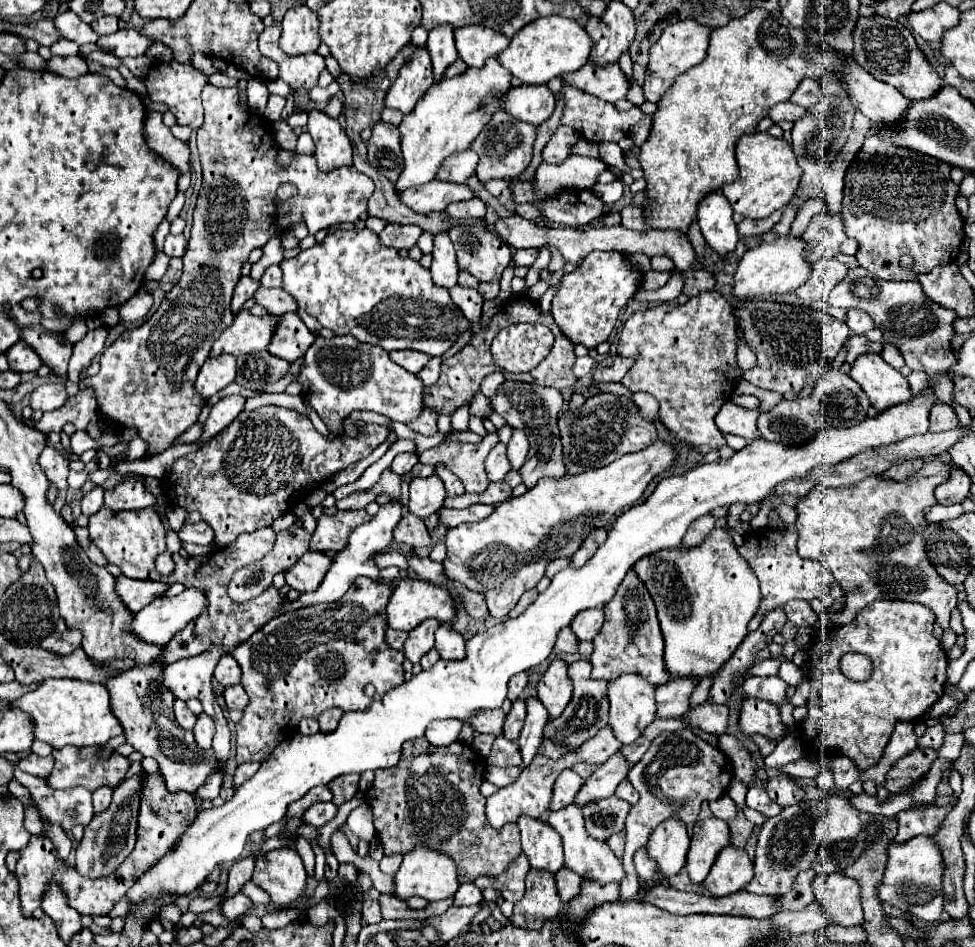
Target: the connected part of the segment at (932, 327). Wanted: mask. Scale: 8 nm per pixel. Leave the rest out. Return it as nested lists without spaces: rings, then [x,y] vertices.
[[[854,267],[848,269],[846,277],[832,289],[828,303],[830,307],[842,309],[864,309],[874,319],[874,325],[884,333],[884,341],[894,343],[900,349],[906,365],[912,367],[912,371],[924,369],[928,375],[944,373],[956,361],[950,341],[954,337],[952,323],[958,315],[952,309],[942,309],[942,305],[934,305],[934,301],[928,301],[928,297],[922,293],[922,285],[918,285],[916,281],[882,281],[870,271]]]

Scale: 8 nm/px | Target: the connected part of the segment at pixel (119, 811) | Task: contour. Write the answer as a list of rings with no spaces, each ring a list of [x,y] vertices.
[[[142,773],[124,779],[112,793],[112,803],[104,813],[98,813],[90,825],[84,829],[84,837],[78,845],[78,873],[88,875],[90,879],[104,877],[122,865],[122,861],[132,853],[136,845],[136,827],[138,827],[138,801],[142,797]]]

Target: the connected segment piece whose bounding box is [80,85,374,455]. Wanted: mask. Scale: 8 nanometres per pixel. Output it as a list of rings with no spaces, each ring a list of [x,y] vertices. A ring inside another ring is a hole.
[[[206,85],[204,91],[202,91],[202,103],[204,103],[204,125],[202,129],[198,129],[198,153],[200,153],[200,163],[202,163],[202,189],[200,189],[200,197],[196,201],[196,209],[194,209],[194,219],[192,219],[192,235],[190,235],[190,241],[188,241],[188,249],[184,253],[184,271],[182,271],[182,277],[180,281],[176,283],[176,287],[172,287],[172,291],[164,297],[160,309],[146,321],[142,323],[140,327],[136,329],[126,329],[100,357],[100,373],[96,377],[86,377],[84,381],[80,381],[80,389],[82,387],[94,387],[96,389],[96,397],[98,397],[98,409],[100,413],[116,427],[116,429],[126,429],[126,427],[136,427],[138,429],[138,435],[142,439],[146,439],[150,443],[150,449],[148,453],[150,455],[158,455],[162,451],[166,451],[172,441],[176,437],[180,437],[188,427],[192,427],[202,411],[202,399],[196,395],[194,391],[194,381],[196,381],[196,375],[202,367],[202,363],[206,361],[210,349],[212,349],[212,343],[222,335],[222,331],[234,321],[232,317],[232,311],[230,311],[230,301],[232,301],[232,293],[234,293],[234,285],[238,283],[240,279],[240,269],[242,265],[248,261],[248,255],[252,249],[258,249],[258,247],[264,247],[272,237],[276,235],[282,235],[286,229],[290,229],[292,225],[296,223],[306,223],[308,225],[308,231],[310,235],[318,233],[320,229],[326,229],[330,225],[338,225],[338,223],[354,223],[356,219],[360,219],[364,213],[366,213],[366,205],[368,205],[368,199],[370,195],[374,193],[374,183],[370,177],[366,177],[364,173],[358,173],[354,167],[340,167],[340,169],[334,169],[330,173],[322,173],[318,167],[316,167],[316,159],[314,155],[294,155],[290,165],[288,167],[282,167],[278,163],[278,153],[280,153],[280,145],[276,143],[274,139],[274,133],[272,133],[272,127],[270,123],[262,117],[262,115],[254,115],[248,107],[240,107],[240,89],[238,87],[214,87],[214,85]],[[284,181],[290,181],[298,187],[298,193],[294,199],[288,199],[288,201],[278,201],[276,197],[276,187]],[[208,231],[228,231],[228,247],[224,245],[222,237],[214,237],[212,233]]]

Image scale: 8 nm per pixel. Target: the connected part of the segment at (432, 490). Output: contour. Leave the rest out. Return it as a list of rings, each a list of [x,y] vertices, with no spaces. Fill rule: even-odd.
[[[430,475],[426,479],[414,479],[410,483],[410,513],[426,519],[428,515],[436,513],[446,499],[446,491],[438,475]]]

